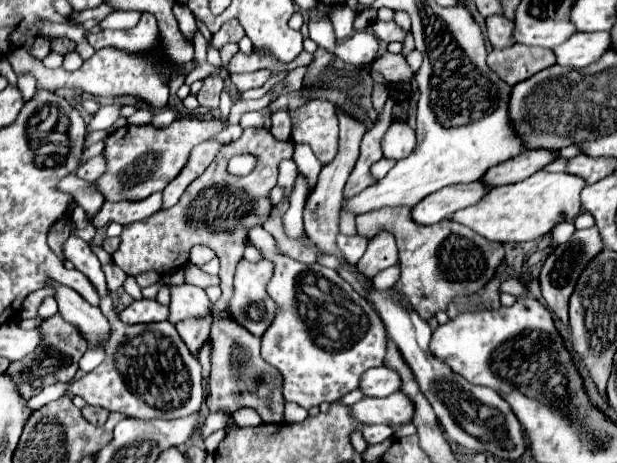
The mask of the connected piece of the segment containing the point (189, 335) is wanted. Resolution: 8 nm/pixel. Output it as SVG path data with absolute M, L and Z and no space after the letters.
M210 309L208 317L194 317L194 319L184 319L180 323L176 323L176 329L178 329L182 341L186 343L186 347L190 349L192 355L198 355L200 347L208 341L212 321L214 321L214 315Z

